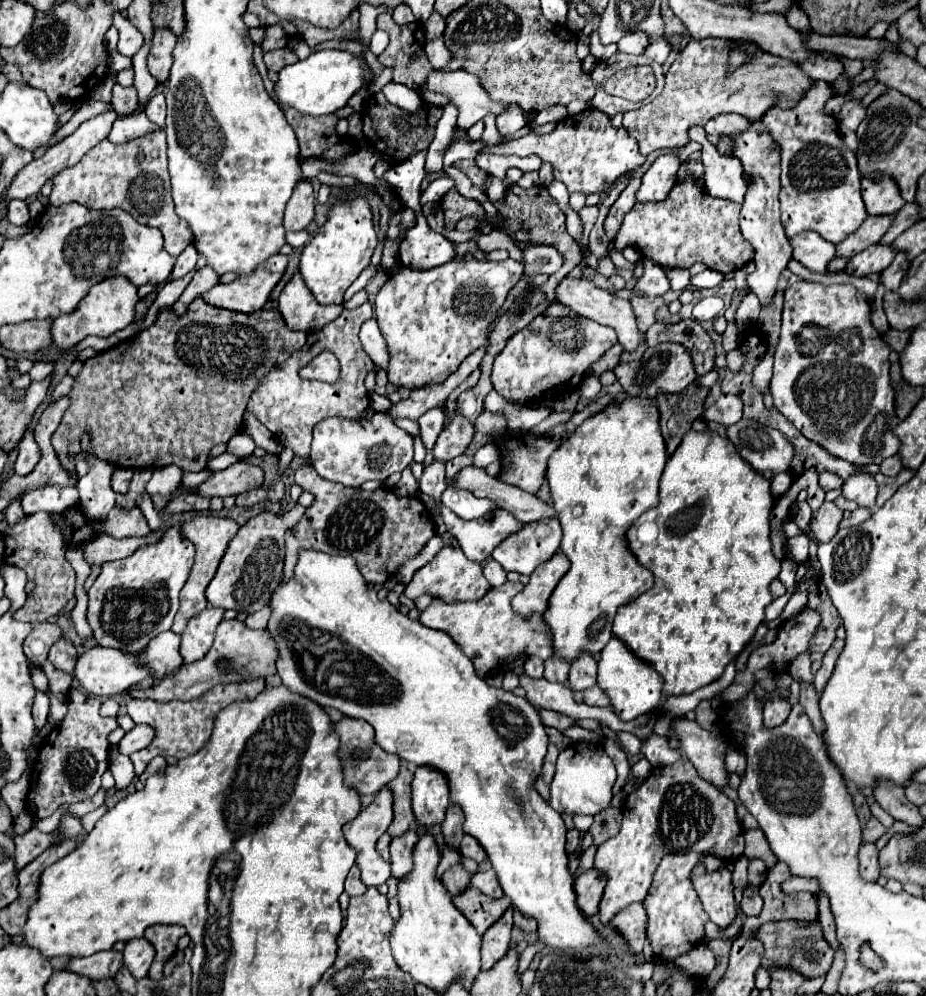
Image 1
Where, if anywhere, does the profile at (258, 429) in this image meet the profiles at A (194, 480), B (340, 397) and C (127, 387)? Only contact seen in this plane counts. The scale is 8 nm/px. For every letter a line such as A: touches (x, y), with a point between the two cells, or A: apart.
A: apart
B: touches (261, 422)
C: touches (242, 419)

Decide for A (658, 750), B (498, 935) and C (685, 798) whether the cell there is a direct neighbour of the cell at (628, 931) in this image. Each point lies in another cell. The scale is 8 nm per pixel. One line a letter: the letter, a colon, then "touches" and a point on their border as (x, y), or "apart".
A: apart
B: apart
C: touches (624, 908)

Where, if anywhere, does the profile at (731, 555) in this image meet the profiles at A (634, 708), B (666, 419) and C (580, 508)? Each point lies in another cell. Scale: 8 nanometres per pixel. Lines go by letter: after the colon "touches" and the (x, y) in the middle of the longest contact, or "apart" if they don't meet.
A: touches (643, 662)
B: touches (679, 443)
C: touches (634, 556)

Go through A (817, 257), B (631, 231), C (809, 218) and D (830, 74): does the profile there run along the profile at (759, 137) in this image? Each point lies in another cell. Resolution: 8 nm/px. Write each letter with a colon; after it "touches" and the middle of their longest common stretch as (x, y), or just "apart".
A: touches (791, 248)
B: touches (743, 235)
C: touches (780, 175)
D: apart

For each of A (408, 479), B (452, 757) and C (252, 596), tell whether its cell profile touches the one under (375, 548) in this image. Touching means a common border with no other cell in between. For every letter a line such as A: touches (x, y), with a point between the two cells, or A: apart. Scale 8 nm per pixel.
A: touches (403, 496)
B: touches (329, 554)
C: touches (284, 544)

